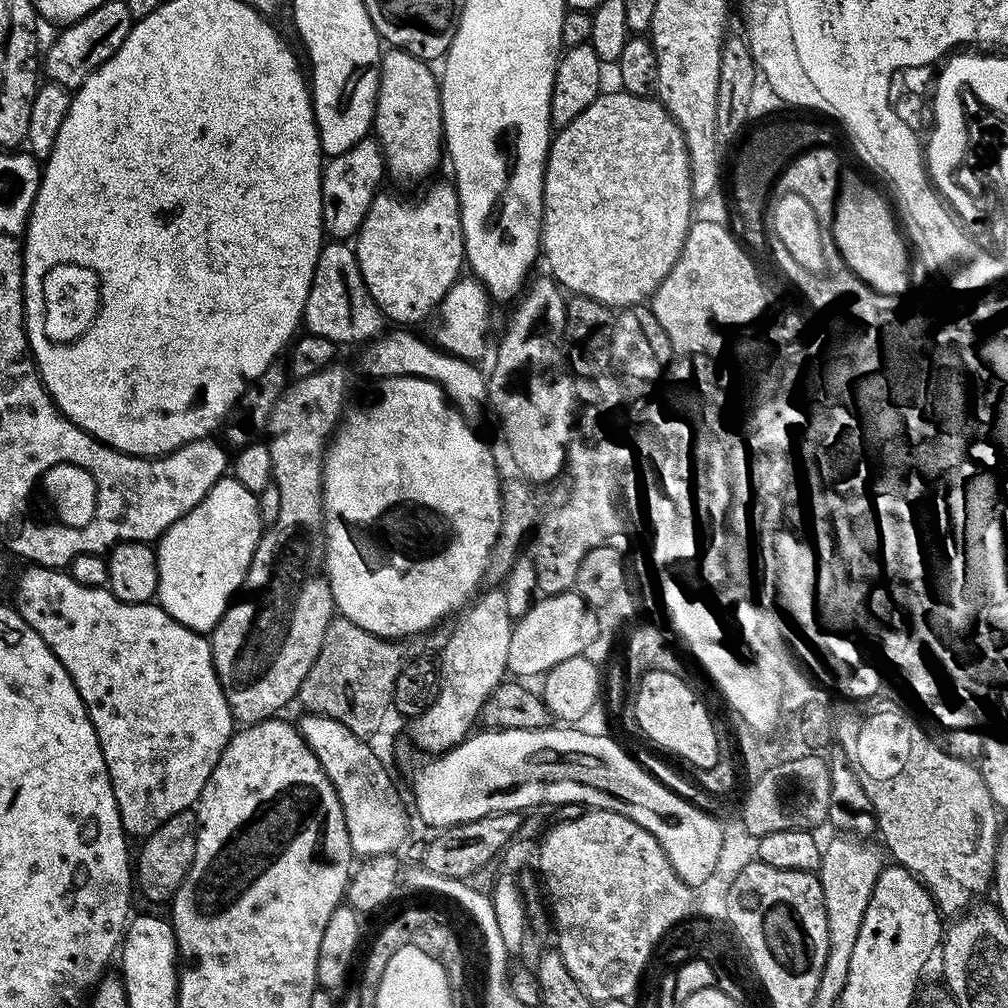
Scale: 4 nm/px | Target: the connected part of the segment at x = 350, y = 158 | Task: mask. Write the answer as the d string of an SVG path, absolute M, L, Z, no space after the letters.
M365 138L350 150L331 157L325 163L322 182L322 218L325 233L333 241L351 241L359 232L370 206L374 202L380 184L386 180L384 152L380 141Z

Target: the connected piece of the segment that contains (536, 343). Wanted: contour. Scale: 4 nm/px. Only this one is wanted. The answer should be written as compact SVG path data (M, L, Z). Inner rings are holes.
M543 275L537 280L529 279L515 301L516 309L508 320L508 329L496 352L496 366L488 376L489 403L495 406L502 420L506 444L519 470L517 473L534 486L546 484L565 471L569 446L576 436L578 414L576 378L566 355L566 296L551 275Z

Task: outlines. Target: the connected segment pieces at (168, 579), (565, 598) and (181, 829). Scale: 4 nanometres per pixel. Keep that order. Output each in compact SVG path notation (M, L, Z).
M225 475L209 490L206 498L194 506L194 510L171 524L155 545L158 566L156 596L160 607L165 608L182 626L201 634L211 633L229 604L233 603L234 597L243 589L261 535L257 493L246 490L246 486L242 486L235 476Z
M569 590L553 596L541 595L529 606L525 616L512 625L510 651L506 654L508 672L516 678L543 677L551 668L558 666L558 662L585 655L587 646L598 633L597 609L586 603L579 592Z
M189 810L166 818L154 831L143 837L140 857L134 860L134 884L148 900L160 904L171 901L172 895L188 877L196 853L196 813Z

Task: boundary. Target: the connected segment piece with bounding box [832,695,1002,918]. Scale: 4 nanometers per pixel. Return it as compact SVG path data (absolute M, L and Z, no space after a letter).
M879 695L869 696L867 700L858 700L855 698L848 698L845 699L843 702L845 704L835 705L834 711L832 713L832 721L834 722L834 730L836 731L834 740L835 743L838 745L840 743L839 751L842 753L845 760L848 761L848 764L856 773L858 774L858 782L862 782L862 790L866 790L866 798L870 798L870 806L872 807L872 813L876 816L875 827L877 829L880 828L880 836L884 839L883 847L886 849L888 847L888 852L890 855L893 856L895 863L899 865L899 867L905 868L907 872L911 872L913 876L919 880L921 886L925 888L928 893L932 896L932 901L935 902L937 910L940 912L941 917L944 918L955 918L960 915L961 912L965 911L975 901L977 898L983 897L980 896L983 894L984 891L989 891L990 885L993 883L992 879L992 871L994 870L994 858L996 857L996 842L997 839L1002 831L1002 825L1000 825L1000 816L1001 813L998 811L996 807L996 803L994 802L994 798L990 798L990 790L986 790L986 782L982 782L982 774L980 773L979 767L971 759L962 757L962 756L955 756L954 754L950 754L943 748L939 743L936 744L934 741L931 740L930 737L924 733L924 728L922 725L919 724L918 721L915 720L914 717L911 716L910 713L907 712L906 709L903 708L905 705L901 703L899 699L896 700L880 700L881 697Z

